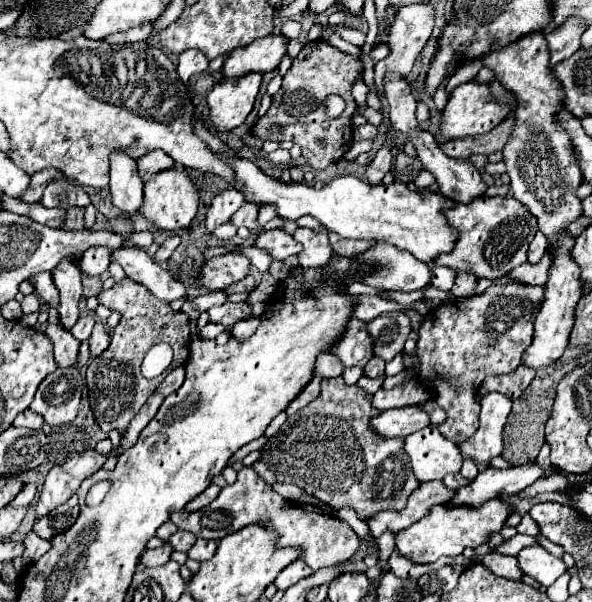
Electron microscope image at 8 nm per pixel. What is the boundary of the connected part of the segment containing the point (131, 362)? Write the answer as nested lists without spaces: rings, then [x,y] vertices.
[[[125,278],[115,283],[110,289],[103,289],[97,295],[99,303],[109,307],[111,311],[121,313],[121,319],[111,335],[111,345],[95,359],[91,359],[87,367],[87,387],[89,387],[89,401],[91,411],[95,415],[97,425],[103,433],[109,433],[117,429],[121,435],[127,431],[129,421],[137,411],[143,407],[143,403],[149,399],[149,395],[159,387],[159,383],[165,379],[165,373],[155,379],[145,379],[141,375],[141,361],[145,353],[161,343],[167,341],[175,353],[173,363],[169,369],[175,369],[189,359],[189,343],[191,343],[191,331],[189,331],[189,317],[181,311],[173,311],[169,303],[155,299],[143,285],[133,283]]]

